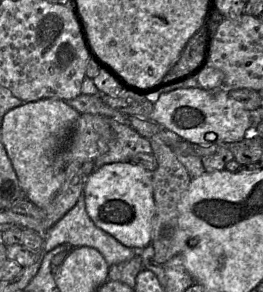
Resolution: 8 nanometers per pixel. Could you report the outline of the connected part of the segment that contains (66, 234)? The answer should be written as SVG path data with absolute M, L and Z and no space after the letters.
M83 193L76 205L45 234L44 253L59 245L95 248L109 266L137 255L136 250L126 247L93 223L86 211Z

